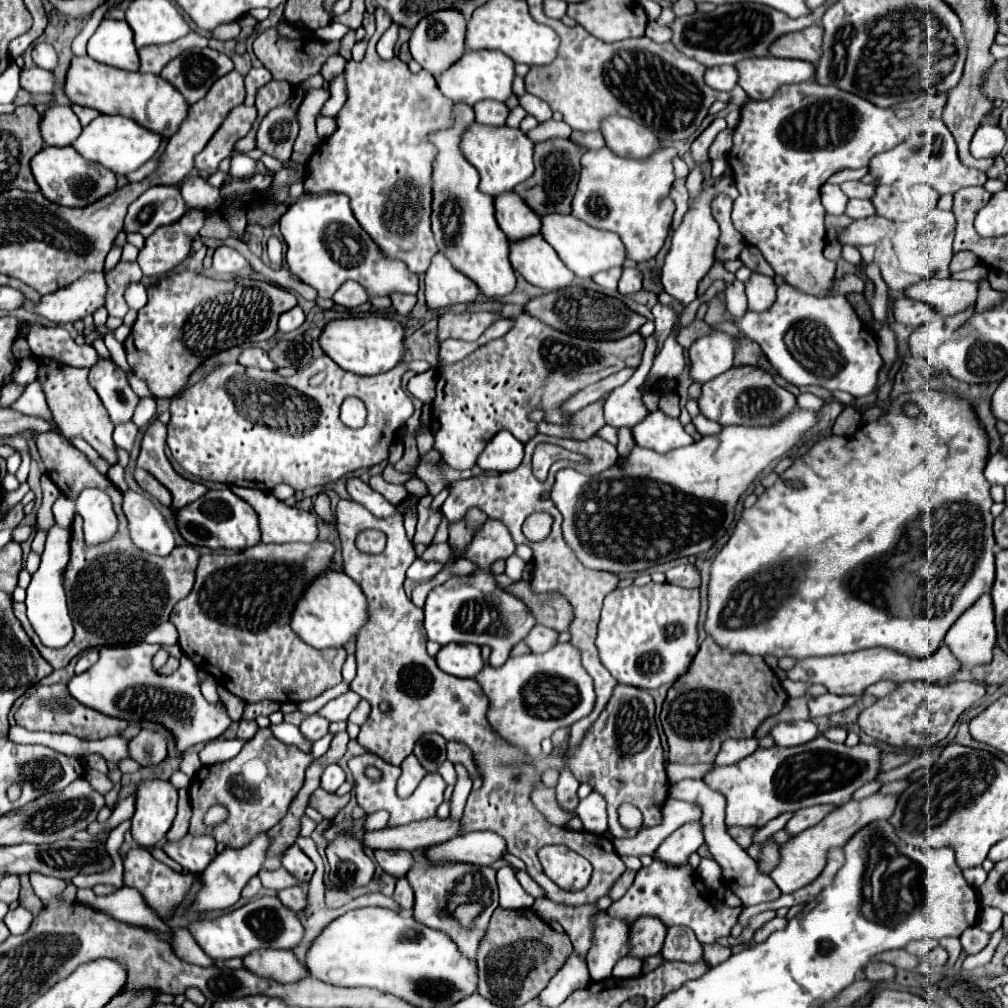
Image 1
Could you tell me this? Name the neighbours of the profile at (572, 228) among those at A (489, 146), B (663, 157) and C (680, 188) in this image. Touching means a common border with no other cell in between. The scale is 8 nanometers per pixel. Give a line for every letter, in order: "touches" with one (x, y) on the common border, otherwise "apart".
A: apart
B: touches (605, 230)
C: apart

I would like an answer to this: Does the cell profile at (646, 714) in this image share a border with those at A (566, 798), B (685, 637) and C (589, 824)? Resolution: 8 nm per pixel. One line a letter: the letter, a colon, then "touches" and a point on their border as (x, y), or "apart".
A: touches (573, 773)
B: touches (634, 686)
C: touches (606, 806)

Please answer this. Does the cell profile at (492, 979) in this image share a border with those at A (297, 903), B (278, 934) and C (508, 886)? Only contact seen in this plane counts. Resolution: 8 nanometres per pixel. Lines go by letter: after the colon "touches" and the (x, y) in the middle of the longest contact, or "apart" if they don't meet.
A: apart
B: apart
C: touches (514, 907)

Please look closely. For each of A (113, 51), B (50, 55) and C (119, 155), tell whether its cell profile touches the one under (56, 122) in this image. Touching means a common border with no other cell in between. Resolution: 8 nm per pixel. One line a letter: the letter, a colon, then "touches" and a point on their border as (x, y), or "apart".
A: apart
B: apart
C: touches (78, 136)

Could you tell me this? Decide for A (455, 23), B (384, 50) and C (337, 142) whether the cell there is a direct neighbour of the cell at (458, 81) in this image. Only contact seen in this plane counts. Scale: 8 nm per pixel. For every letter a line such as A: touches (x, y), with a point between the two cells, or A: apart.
A: touches (452, 64)
B: apart
C: touches (443, 93)

